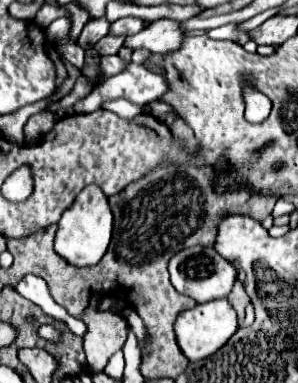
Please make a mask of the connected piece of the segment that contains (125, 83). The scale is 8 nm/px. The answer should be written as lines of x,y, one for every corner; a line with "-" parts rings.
136,49
132,53
132,65
126,71
106,79
100,87
96,87
96,91
92,95
88,95
80,103
76,103
76,111
78,113
96,111
100,103
114,99
114,97
124,97
138,105
146,105
146,103
158,99
160,91
168,91
168,83
162,75
154,75
140,65
148,57
150,57
150,51

